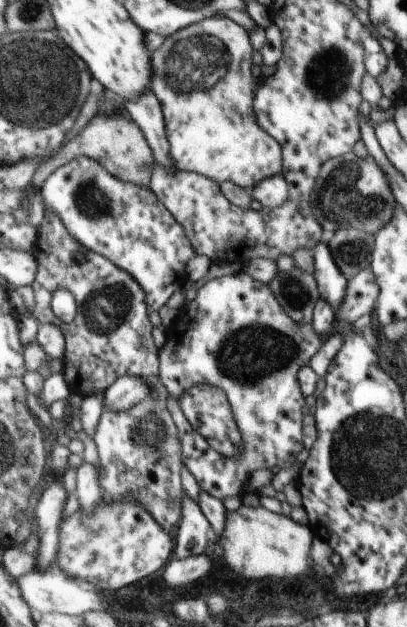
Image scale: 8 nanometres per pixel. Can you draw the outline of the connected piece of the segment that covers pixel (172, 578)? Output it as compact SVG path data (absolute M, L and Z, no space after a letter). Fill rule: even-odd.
M205 553L187 558L176 558L165 568L166 581L172 587L182 587L198 581L212 569L212 559Z

